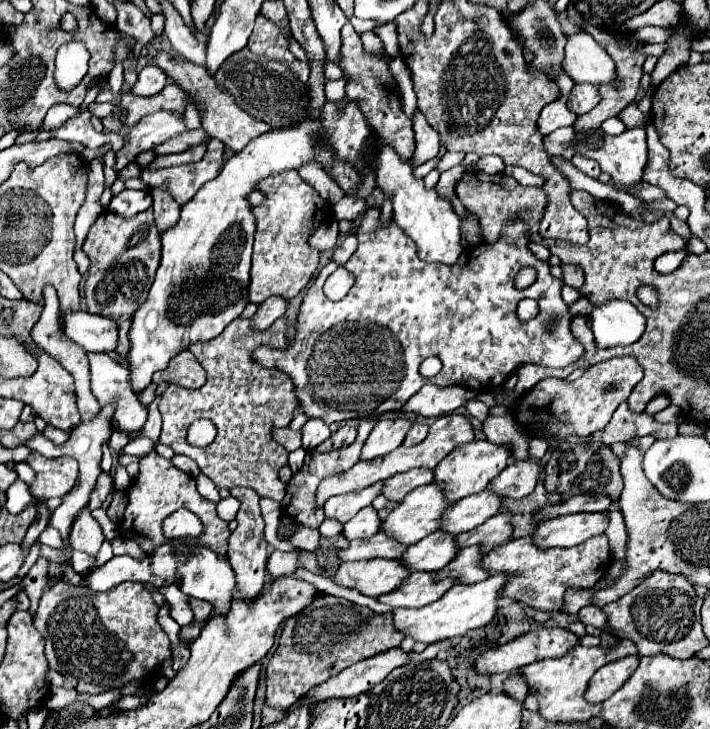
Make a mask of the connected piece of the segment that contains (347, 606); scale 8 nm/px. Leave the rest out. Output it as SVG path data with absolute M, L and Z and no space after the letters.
M318 594L316 600L296 618L290 618L282 630L280 646L266 670L266 704L272 708L288 708L322 680L336 676L364 658L400 646L402 640L404 634L392 626L392 612L374 614L370 608L352 604L346 598Z

